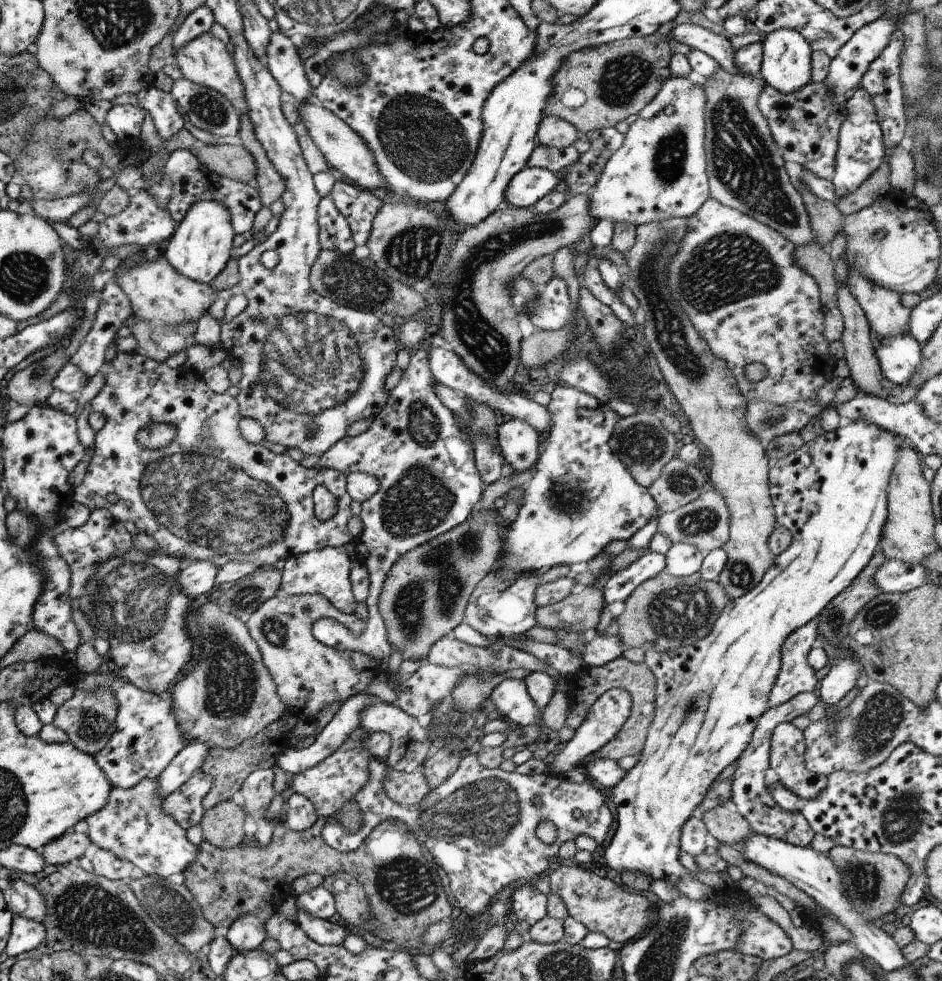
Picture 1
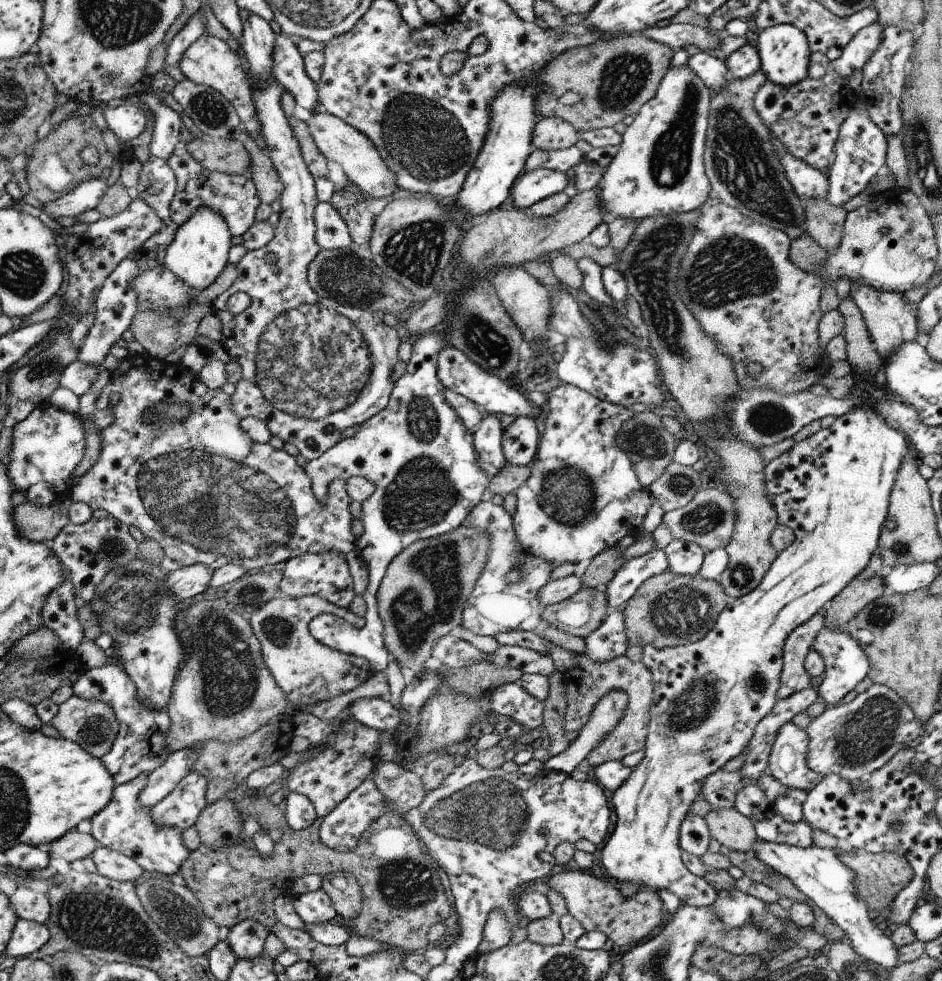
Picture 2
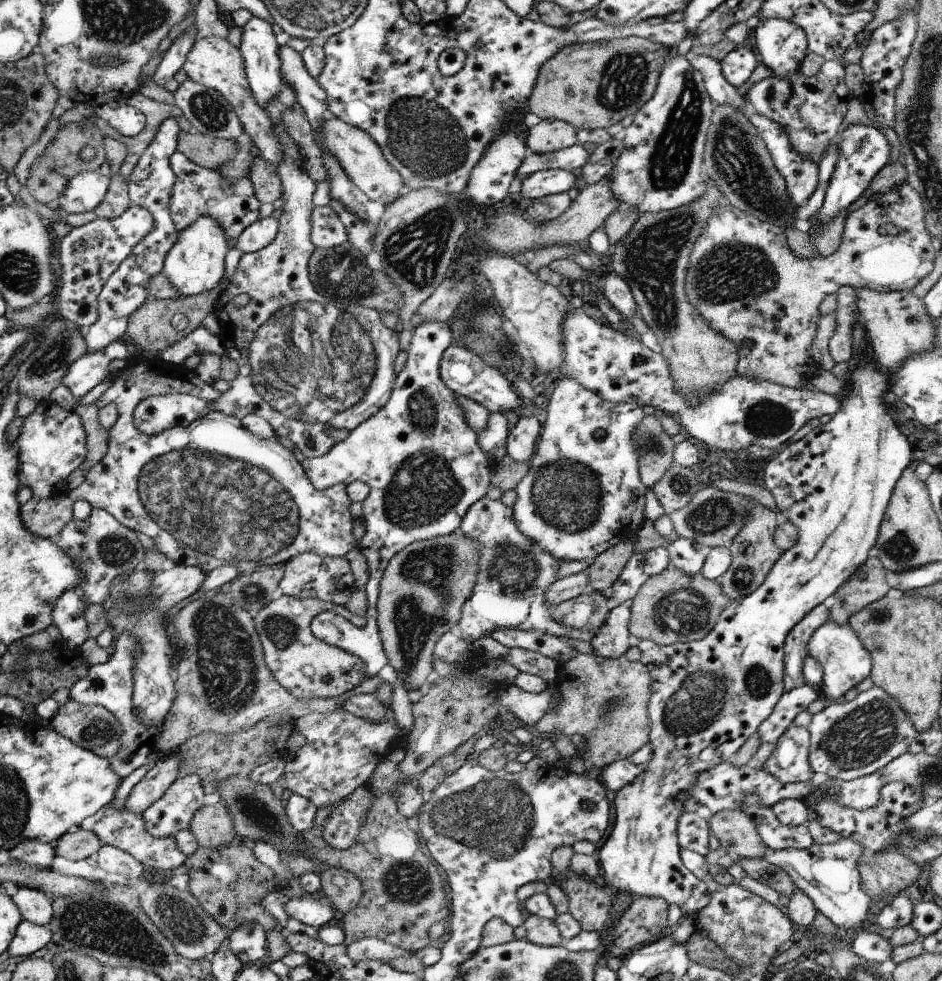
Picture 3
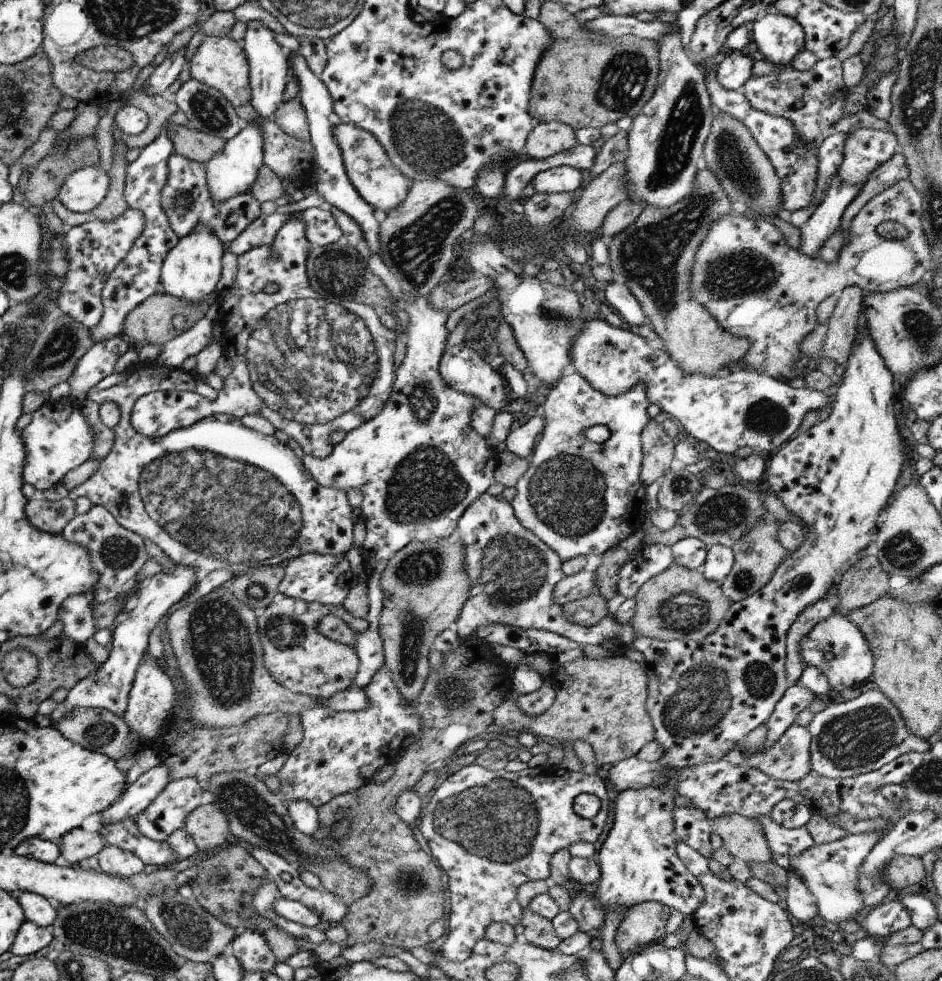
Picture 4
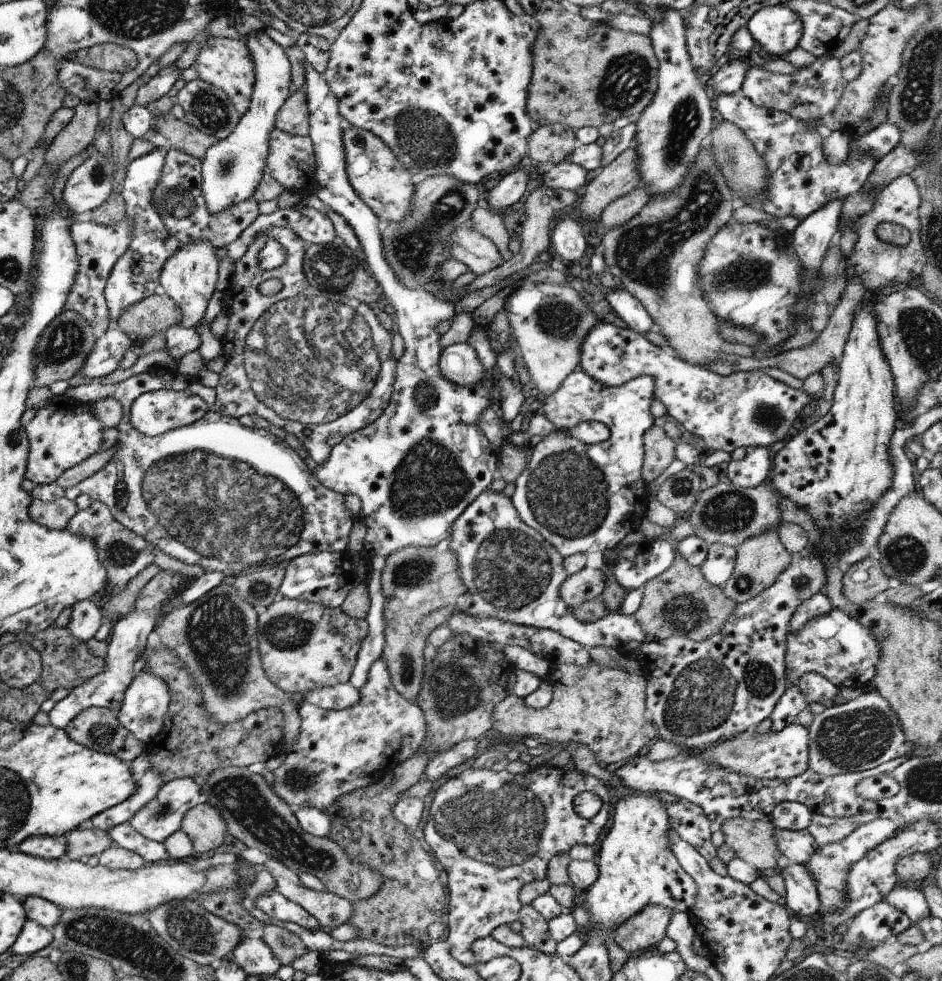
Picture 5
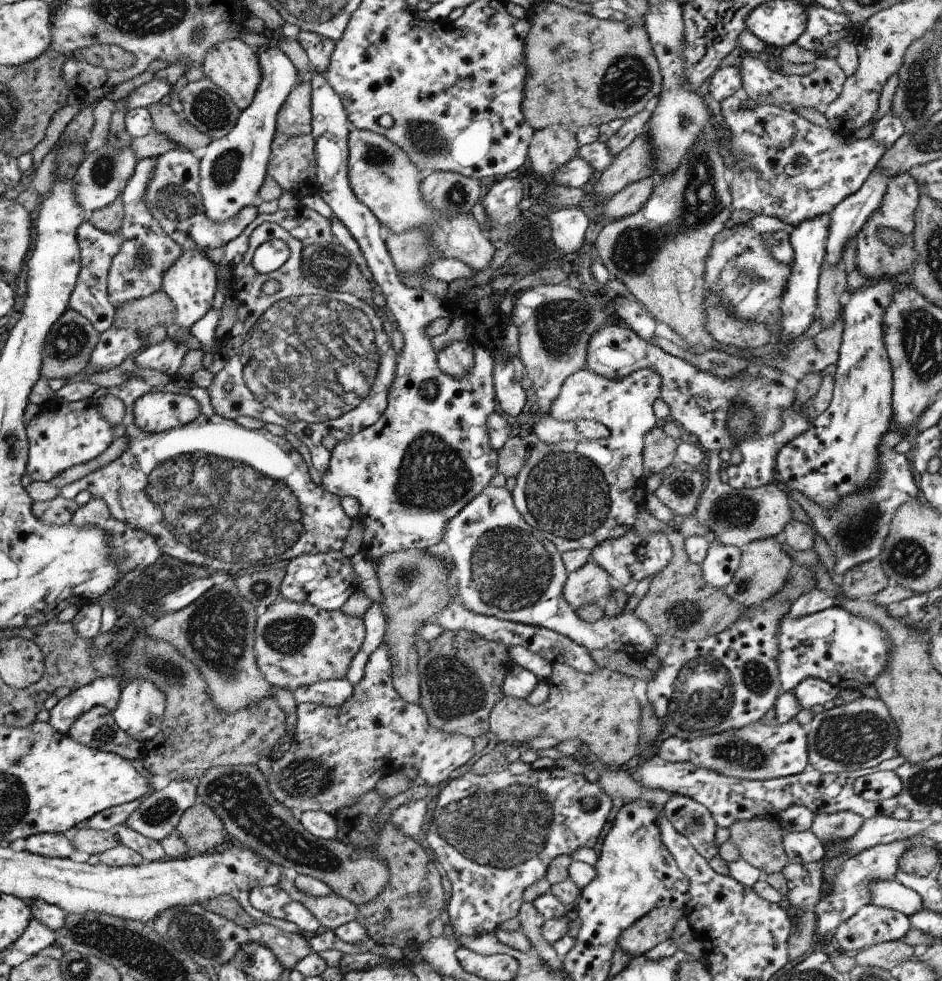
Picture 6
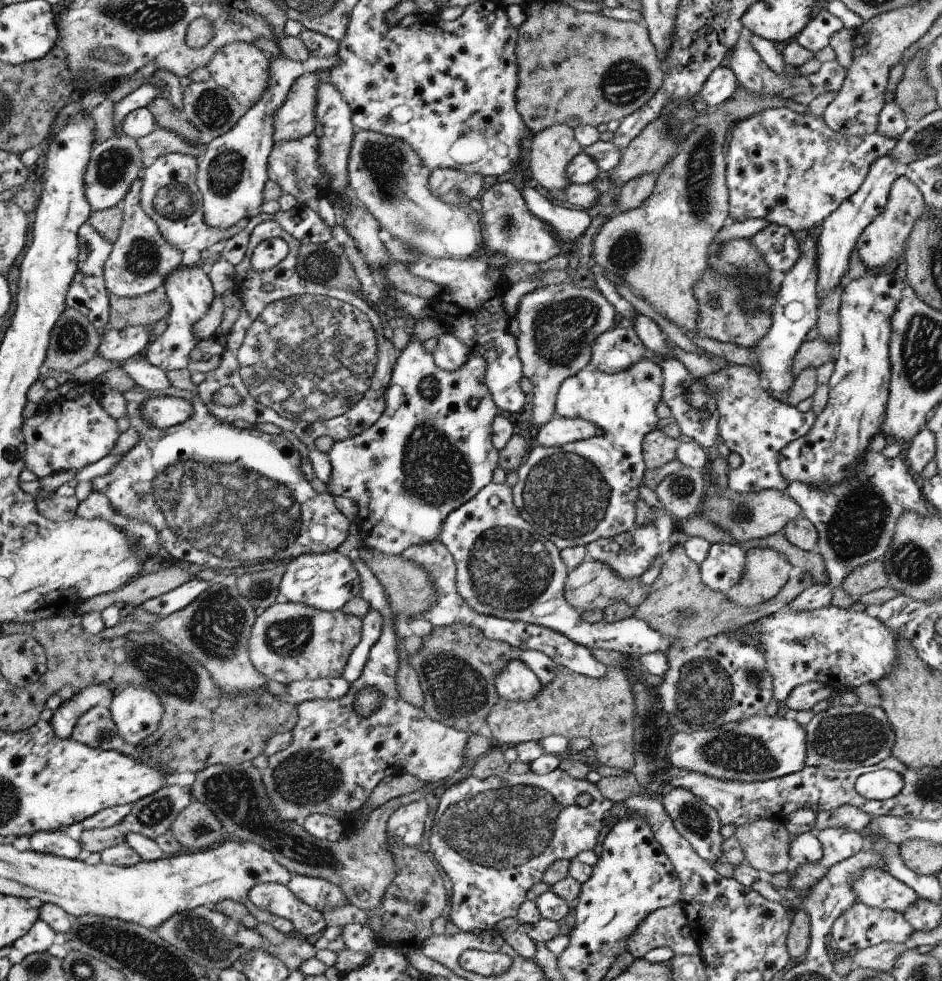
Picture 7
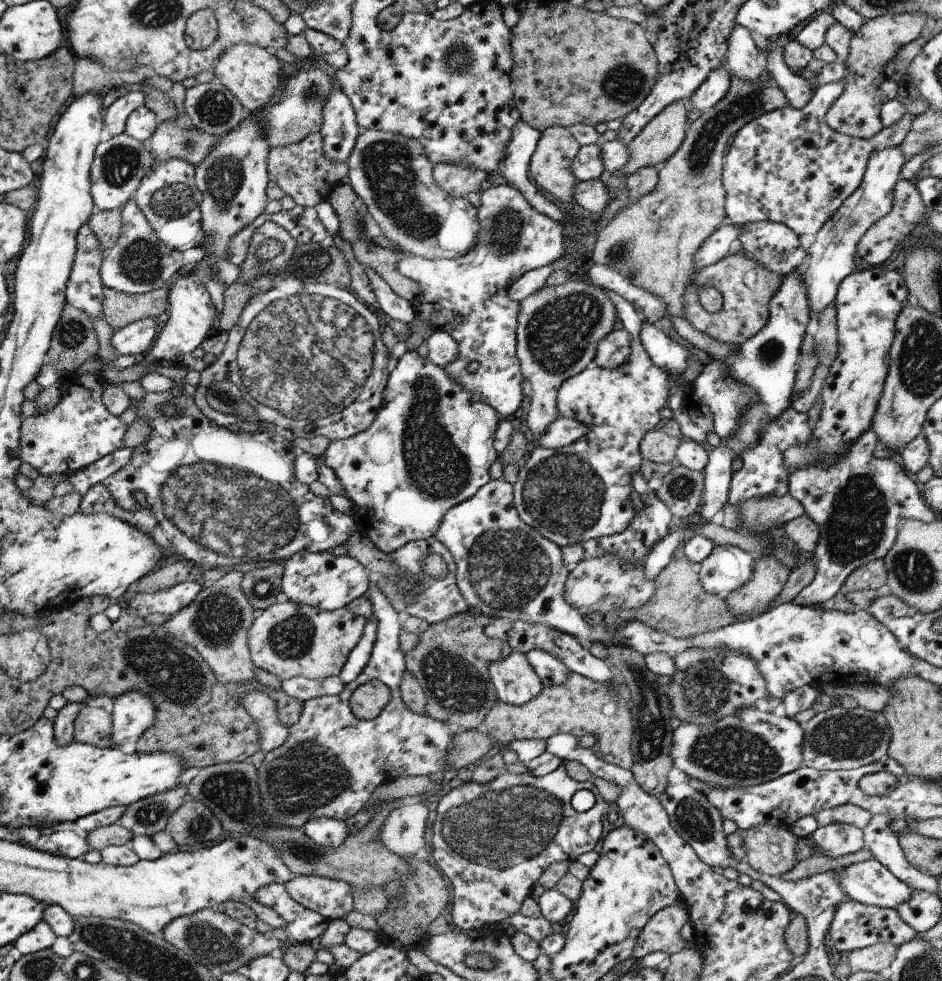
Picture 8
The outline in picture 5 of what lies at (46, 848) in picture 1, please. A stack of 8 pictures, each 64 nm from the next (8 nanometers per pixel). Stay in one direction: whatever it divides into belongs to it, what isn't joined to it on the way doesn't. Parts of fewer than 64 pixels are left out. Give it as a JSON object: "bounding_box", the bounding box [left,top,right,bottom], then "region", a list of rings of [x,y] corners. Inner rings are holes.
{"bounding_box":[64,829,114,861],"region":[[[74,829],[64,835],[66,842],[65,854],[72,861],[79,861],[82,856],[94,856],[108,849],[114,842],[109,834],[102,829]]]}

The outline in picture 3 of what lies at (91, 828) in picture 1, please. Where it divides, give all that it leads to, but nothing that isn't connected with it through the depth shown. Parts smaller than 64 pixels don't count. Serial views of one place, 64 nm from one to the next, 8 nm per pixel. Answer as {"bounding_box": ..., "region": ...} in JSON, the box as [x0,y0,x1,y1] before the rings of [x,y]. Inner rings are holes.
{"bounding_box":[93,752,188,870],"region":[[[152,752],[149,756],[150,764],[140,766],[132,775],[128,774],[126,779],[118,786],[114,801],[106,807],[104,814],[96,822],[93,832],[101,839],[102,845],[114,846],[115,848],[124,850],[124,852],[128,852],[128,854],[132,854],[146,868],[154,868],[154,870],[174,870],[174,868],[184,865],[188,858],[178,848],[178,843],[174,840],[174,835],[166,836],[166,838],[154,838],[154,835],[146,830],[145,822],[142,820],[142,814],[134,814],[130,810],[126,810],[126,798],[129,798],[130,792],[132,792],[138,785],[138,782],[143,780],[144,776],[157,763],[158,760],[154,760],[154,757],[159,757],[160,755]]]}

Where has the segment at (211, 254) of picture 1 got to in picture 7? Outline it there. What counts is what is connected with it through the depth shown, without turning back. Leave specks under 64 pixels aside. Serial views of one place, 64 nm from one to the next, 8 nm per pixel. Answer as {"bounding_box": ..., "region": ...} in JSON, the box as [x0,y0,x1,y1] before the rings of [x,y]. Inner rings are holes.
{"bounding_box":[142,264,220,375],"region":[[[198,264],[182,265],[165,280],[164,290],[169,298],[170,314],[168,314],[168,328],[160,335],[152,339],[149,347],[142,357],[153,366],[160,368],[164,373],[170,370],[187,369],[191,375],[196,372],[206,373],[215,370],[220,364],[220,355],[212,356],[207,362],[203,360],[192,360],[190,354],[200,342],[196,336],[196,327],[212,318],[214,290],[212,282],[208,277],[208,267]]]}

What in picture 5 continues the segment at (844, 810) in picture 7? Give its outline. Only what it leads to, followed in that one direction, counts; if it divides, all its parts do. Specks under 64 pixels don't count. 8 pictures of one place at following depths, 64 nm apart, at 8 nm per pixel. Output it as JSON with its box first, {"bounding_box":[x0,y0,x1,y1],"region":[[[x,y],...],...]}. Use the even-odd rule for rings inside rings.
{"bounding_box":[807,813,859,847],"region":[[[814,813],[807,830],[819,847],[845,840],[859,823],[849,817],[828,817]]]}

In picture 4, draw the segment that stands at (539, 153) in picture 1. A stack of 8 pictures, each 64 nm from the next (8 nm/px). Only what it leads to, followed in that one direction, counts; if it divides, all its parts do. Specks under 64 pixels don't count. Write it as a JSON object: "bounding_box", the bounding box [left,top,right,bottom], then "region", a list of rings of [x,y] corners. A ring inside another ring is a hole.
{"bounding_box":[502,143,596,200],"region":[[[576,143],[568,150],[556,153],[554,156],[545,159],[532,159],[527,157],[519,161],[505,176],[502,198],[510,200],[518,199],[518,196],[525,186],[539,173],[554,167],[566,165],[573,169],[591,170],[596,158],[596,152],[590,145]]]}

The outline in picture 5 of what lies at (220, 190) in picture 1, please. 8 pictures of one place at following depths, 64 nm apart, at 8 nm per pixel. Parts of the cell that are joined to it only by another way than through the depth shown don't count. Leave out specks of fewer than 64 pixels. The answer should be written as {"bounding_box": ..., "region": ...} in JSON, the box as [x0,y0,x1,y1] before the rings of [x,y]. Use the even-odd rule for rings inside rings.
{"bounding_box":[153,148,260,247],"region":[[[176,148],[166,152],[162,177],[154,186],[153,203],[161,214],[162,222],[165,222],[166,230],[176,236],[182,245],[194,240],[208,240],[212,246],[228,247],[260,215],[259,204],[253,199],[232,204],[228,210],[218,214],[208,212],[202,194],[201,160]]]}

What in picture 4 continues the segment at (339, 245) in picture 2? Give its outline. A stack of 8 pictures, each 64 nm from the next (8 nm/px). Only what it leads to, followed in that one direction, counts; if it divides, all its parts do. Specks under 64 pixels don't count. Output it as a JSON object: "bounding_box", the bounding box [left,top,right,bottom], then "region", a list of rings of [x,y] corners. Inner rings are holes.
{"bounding_box":[230,206,343,256],"region":[[[324,206],[312,207],[296,214],[261,214],[249,224],[236,240],[230,244],[230,251],[240,256],[260,245],[269,245],[286,219],[300,215],[306,223],[306,238],[314,247],[334,244],[343,237],[341,226]]]}

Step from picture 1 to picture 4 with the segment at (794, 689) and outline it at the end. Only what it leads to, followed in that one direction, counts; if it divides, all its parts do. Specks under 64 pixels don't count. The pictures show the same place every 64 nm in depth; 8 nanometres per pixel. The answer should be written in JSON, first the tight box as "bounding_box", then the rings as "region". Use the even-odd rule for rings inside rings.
{"bounding_box":[785,598,835,687],"region":[[[826,598],[818,600],[814,605],[808,606],[792,624],[787,633],[785,674],[787,685],[792,687],[799,683],[805,664],[801,656],[800,642],[820,623],[835,614],[835,610],[828,604]]]}

